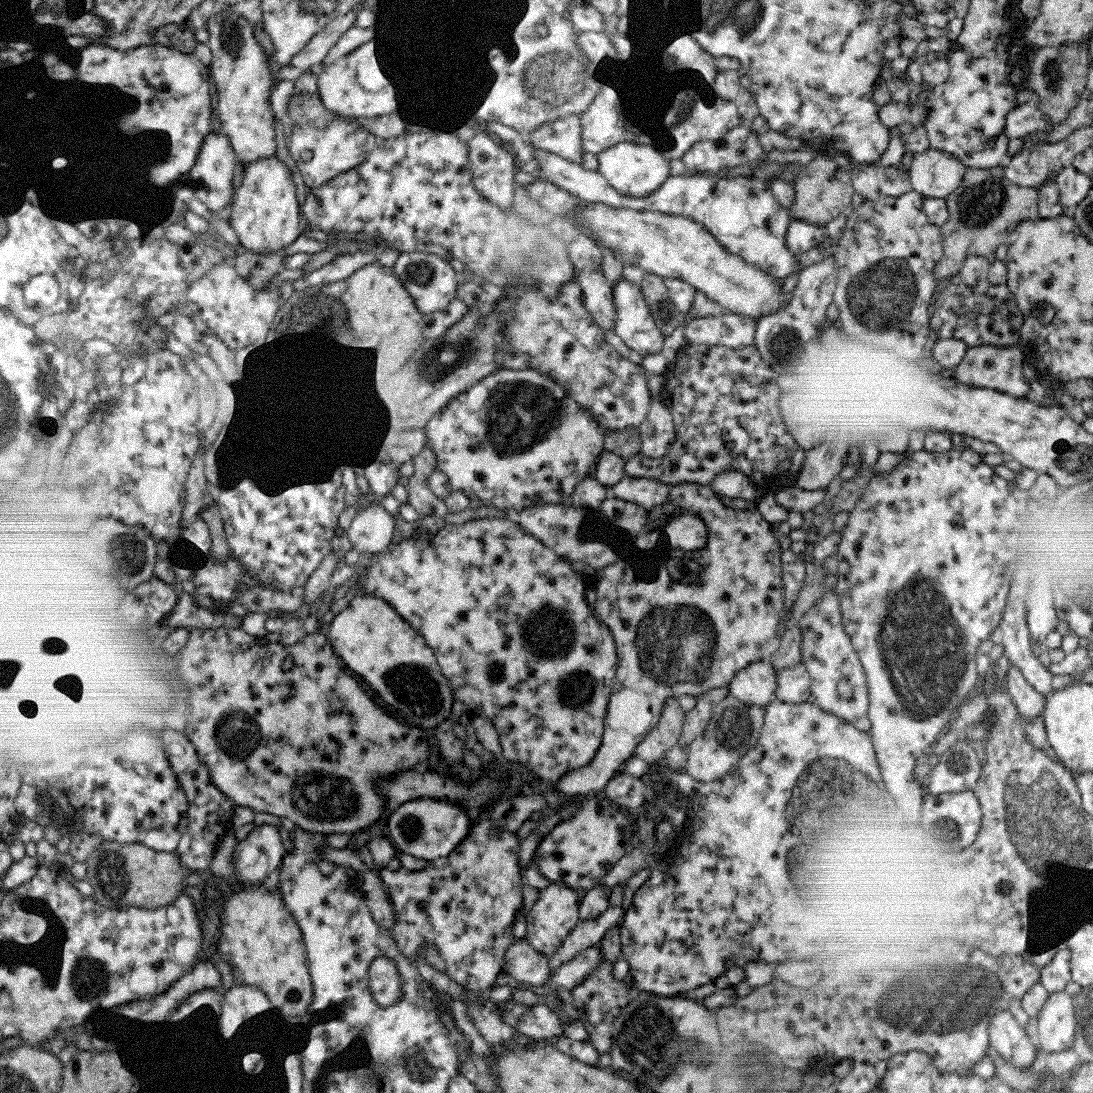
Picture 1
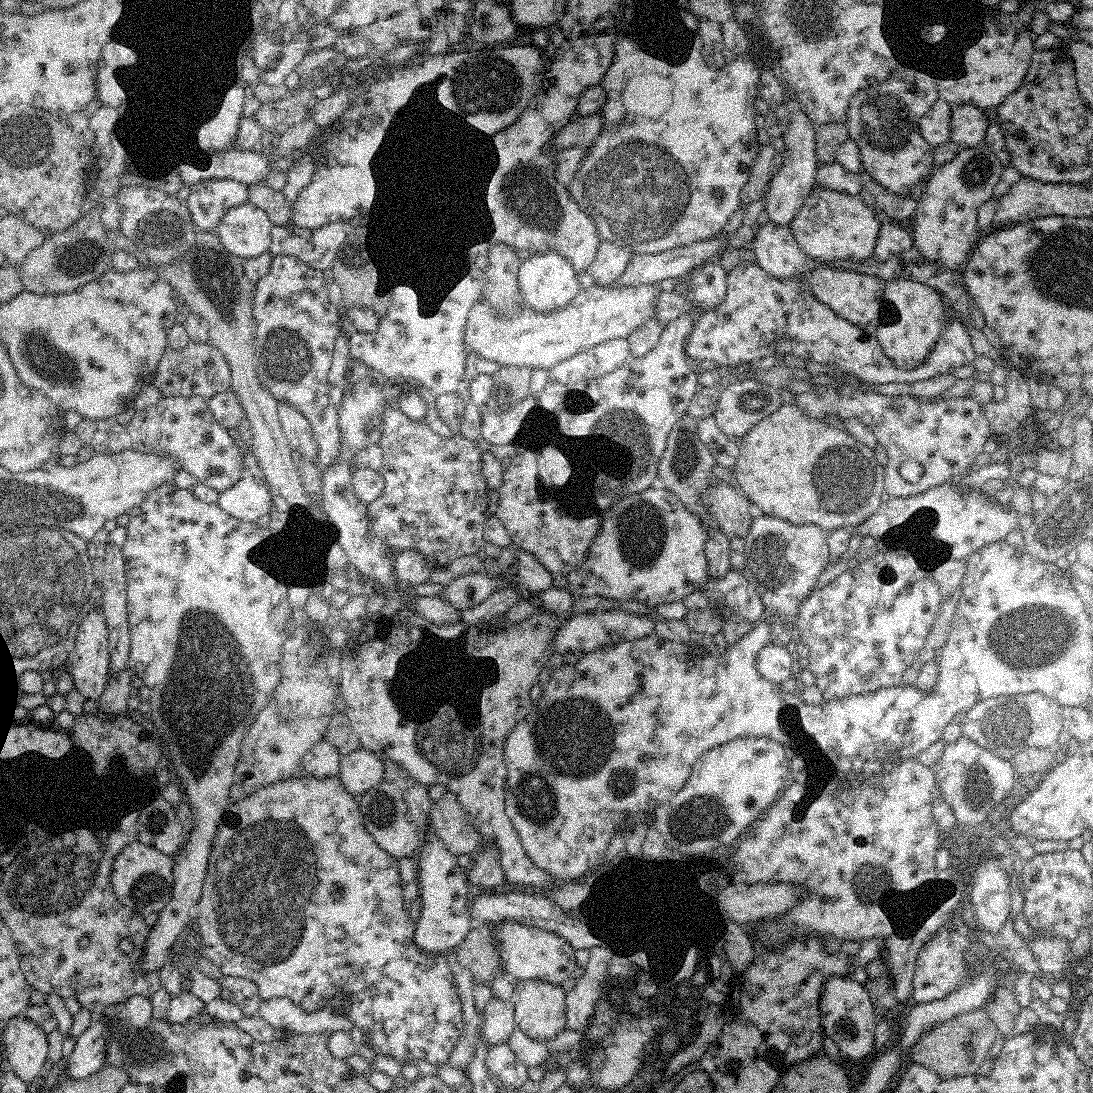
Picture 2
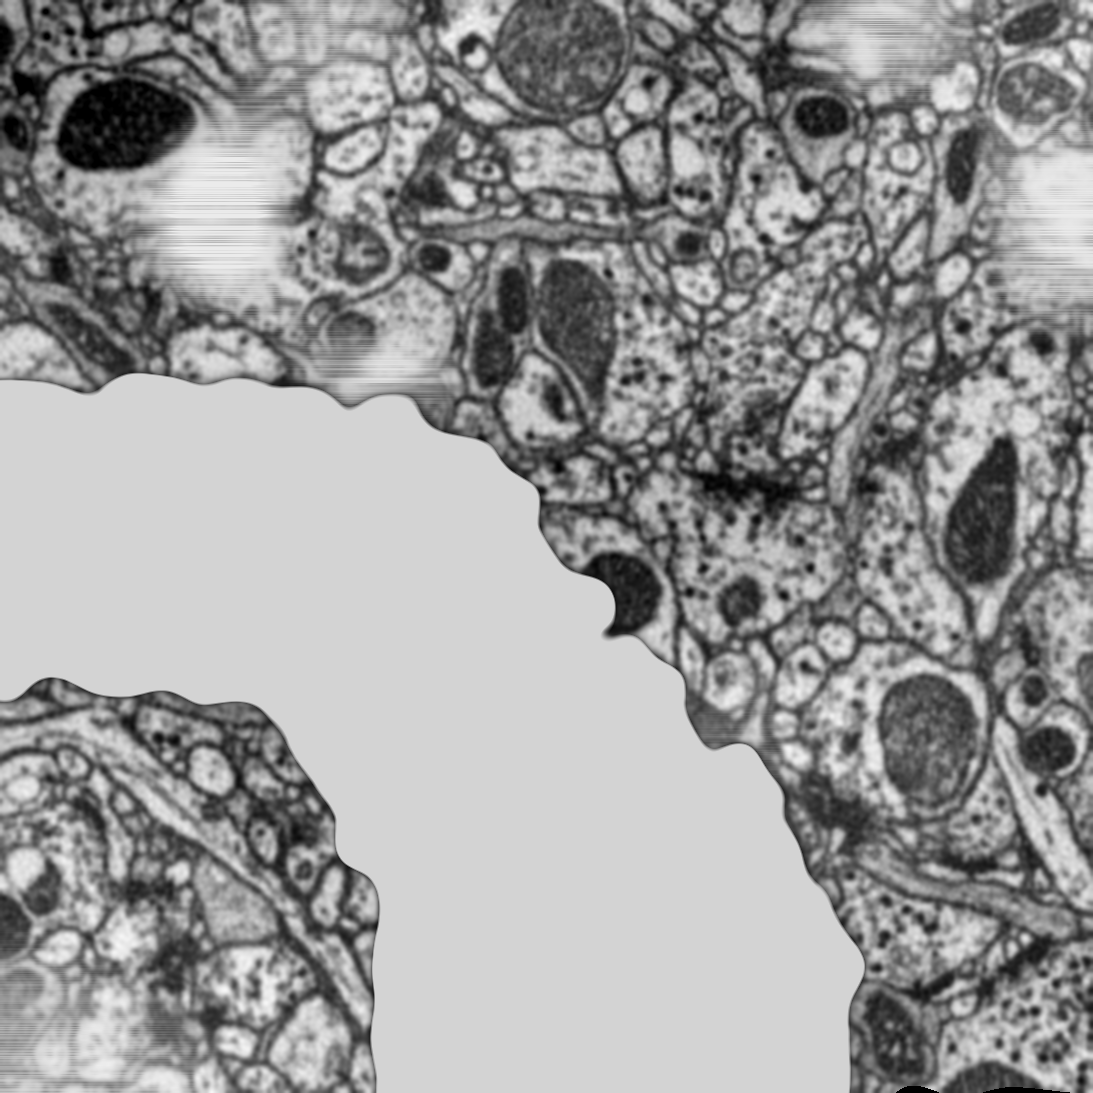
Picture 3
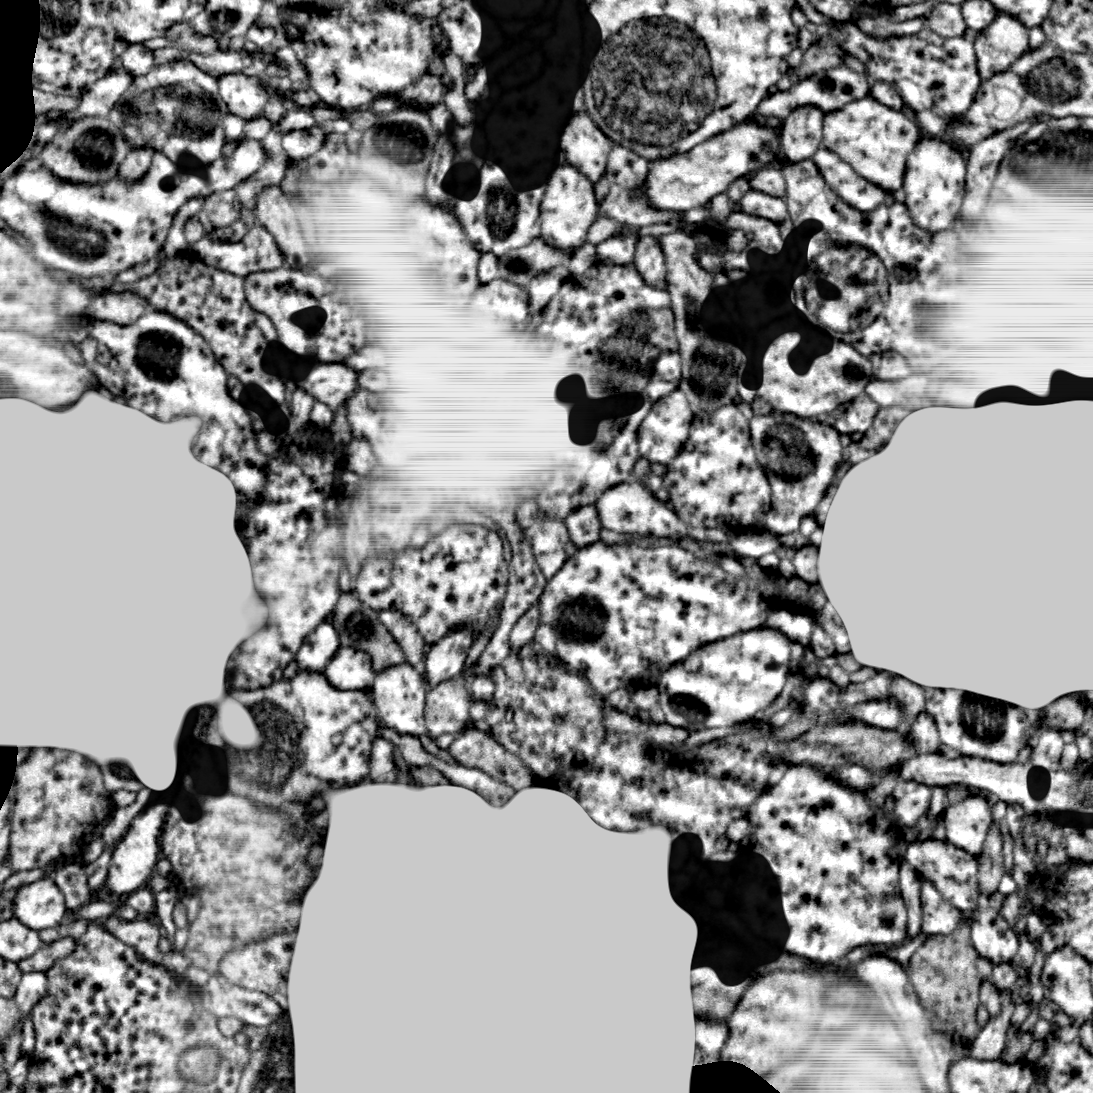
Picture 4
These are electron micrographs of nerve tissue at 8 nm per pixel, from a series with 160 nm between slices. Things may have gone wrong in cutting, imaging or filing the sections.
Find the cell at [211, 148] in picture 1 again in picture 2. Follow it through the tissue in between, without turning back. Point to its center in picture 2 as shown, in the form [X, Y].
[762, 316]

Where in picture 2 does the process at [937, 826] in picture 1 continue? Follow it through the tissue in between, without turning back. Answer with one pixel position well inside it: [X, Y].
[141, 877]

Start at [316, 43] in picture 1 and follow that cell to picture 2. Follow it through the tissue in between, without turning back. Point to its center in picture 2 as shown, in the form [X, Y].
[898, 208]

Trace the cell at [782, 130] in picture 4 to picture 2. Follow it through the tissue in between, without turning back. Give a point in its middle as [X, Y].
[789, 188]

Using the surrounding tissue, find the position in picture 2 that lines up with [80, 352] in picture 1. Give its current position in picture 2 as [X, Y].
[1075, 518]

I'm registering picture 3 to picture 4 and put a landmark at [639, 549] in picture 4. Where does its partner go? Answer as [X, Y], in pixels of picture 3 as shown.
[561, 521]

